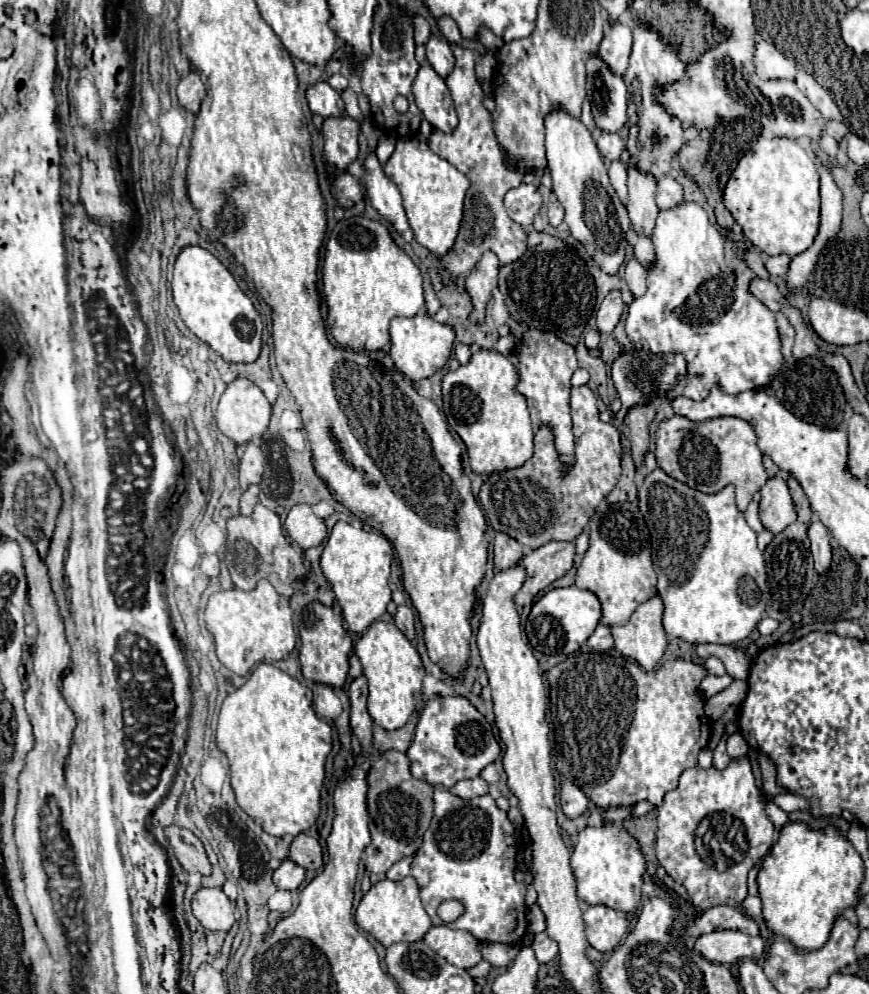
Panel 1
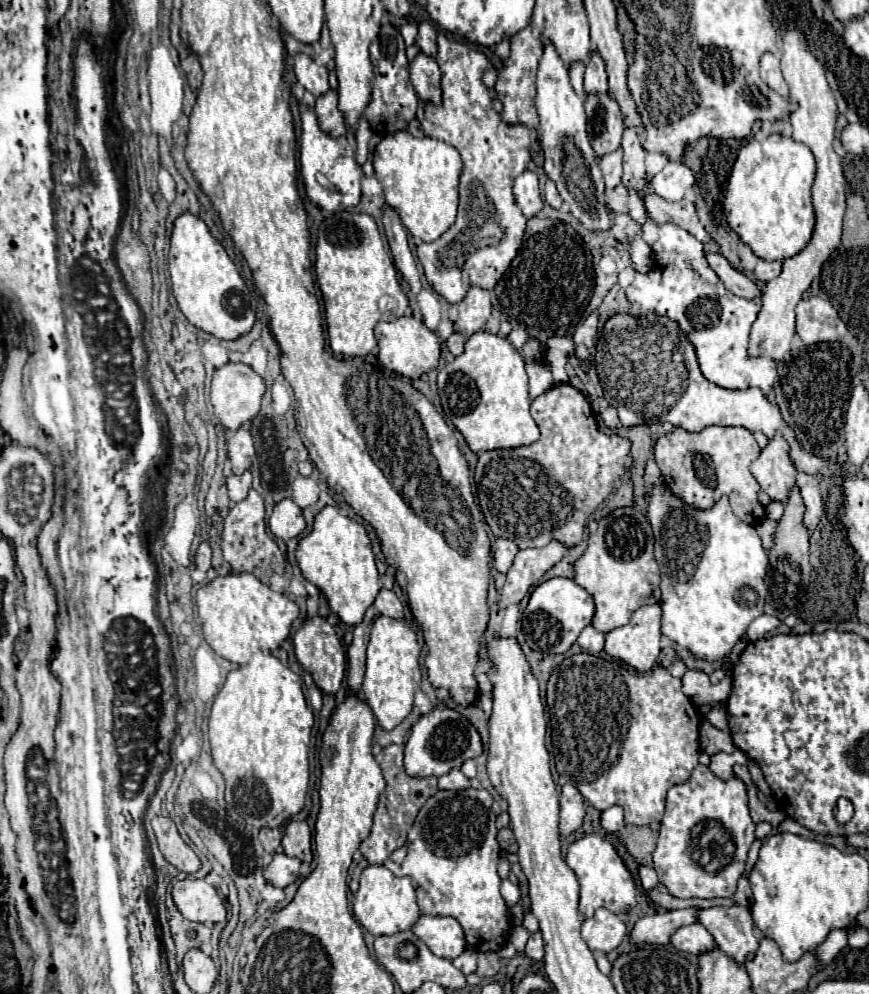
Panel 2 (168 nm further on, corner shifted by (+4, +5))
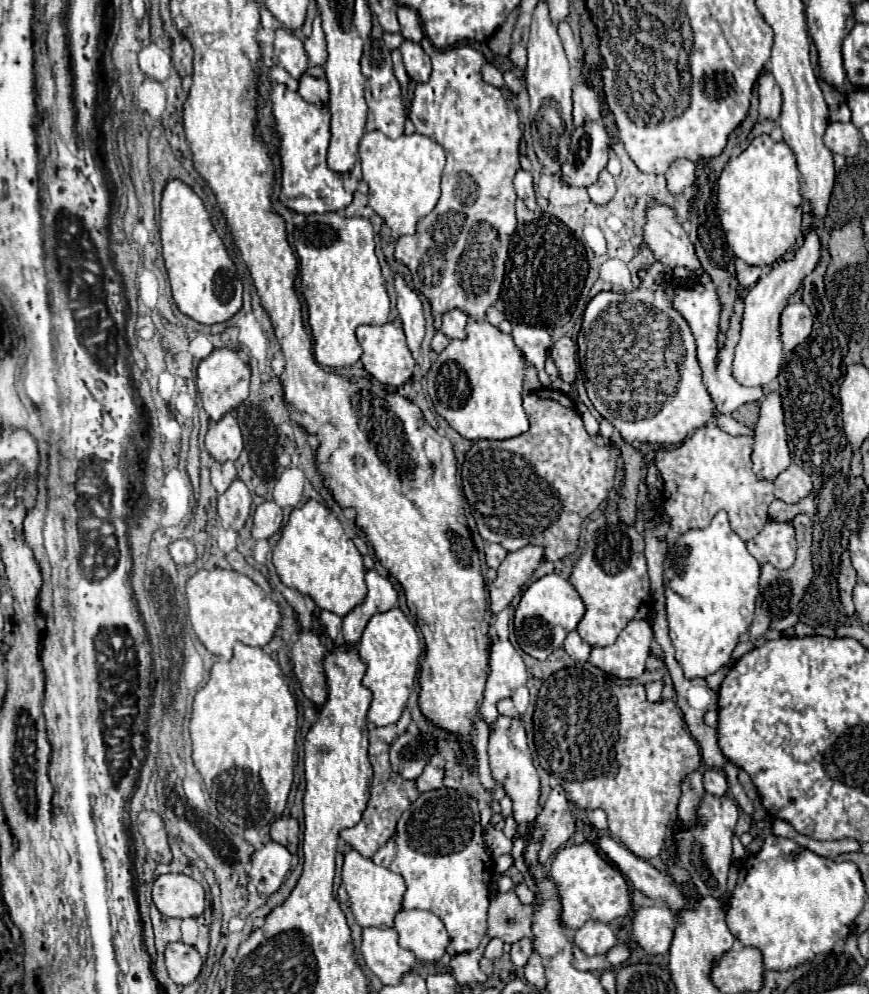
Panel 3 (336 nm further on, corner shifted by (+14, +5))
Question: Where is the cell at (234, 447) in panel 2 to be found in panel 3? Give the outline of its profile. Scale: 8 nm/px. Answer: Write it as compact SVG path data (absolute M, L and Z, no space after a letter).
M229 410L225 418L209 424L209 430L205 436L205 448L217 462L239 458L243 450L243 436L235 418L235 410Z

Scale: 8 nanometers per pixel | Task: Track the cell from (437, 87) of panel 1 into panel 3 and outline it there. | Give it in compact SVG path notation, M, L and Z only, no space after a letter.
M403 40L399 50L403 54L403 64L407 68L407 74L415 82L427 82L431 74L431 62L429 62L429 56L421 50L421 46L417 42Z

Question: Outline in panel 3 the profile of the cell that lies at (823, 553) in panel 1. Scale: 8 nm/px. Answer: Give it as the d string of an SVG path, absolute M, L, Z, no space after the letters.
M791 464L775 478L775 498L787 504L797 504L811 490L813 490L811 478L797 464Z

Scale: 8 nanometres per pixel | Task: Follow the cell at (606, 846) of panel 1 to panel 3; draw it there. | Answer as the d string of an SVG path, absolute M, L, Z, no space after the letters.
M589 842L561 848L551 862L549 878L557 886L557 896L561 902L561 924L565 928L577 930L589 918L611 922L619 916L625 916L631 908L631 896L623 874L617 868L609 866L609 862L605 862Z

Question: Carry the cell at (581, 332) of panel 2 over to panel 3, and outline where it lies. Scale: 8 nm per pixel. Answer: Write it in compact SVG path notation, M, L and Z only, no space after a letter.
M569 338L557 340L555 346L551 348L551 358L555 360L555 366L559 370L561 380L567 382L567 384L573 384L575 382L575 374L577 374L575 354L577 354L577 346Z

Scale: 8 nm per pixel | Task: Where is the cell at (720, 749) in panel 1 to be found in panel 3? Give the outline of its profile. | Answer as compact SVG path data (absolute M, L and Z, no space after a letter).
M705 770L705 776L703 776L703 784L705 784L705 790L713 796L725 796L727 794L727 778L721 770Z

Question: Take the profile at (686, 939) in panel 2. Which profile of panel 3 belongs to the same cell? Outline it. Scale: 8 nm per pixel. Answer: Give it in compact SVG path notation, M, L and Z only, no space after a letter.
M663 904L637 908L631 920L631 940L649 954L667 954L677 918Z

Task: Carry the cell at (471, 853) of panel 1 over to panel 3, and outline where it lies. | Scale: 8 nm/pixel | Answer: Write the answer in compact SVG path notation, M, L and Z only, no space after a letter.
M439 788L419 794L419 798L401 814L397 822L395 856L391 852L379 858L379 852L373 856L373 862L385 866L403 876L407 890L403 894L403 908L419 908L433 912L443 924L451 938L447 954L455 956L461 952L477 950L485 932L487 932L487 908L489 908L489 882L493 874L493 858L483 840L483 828L479 824L477 802L465 792L455 792L449 788Z

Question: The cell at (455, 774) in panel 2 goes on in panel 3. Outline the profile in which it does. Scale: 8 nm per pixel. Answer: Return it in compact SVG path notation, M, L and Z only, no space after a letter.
M425 766L423 774L415 780L415 786L419 792L427 792L427 790L441 788L441 782L443 782L443 770L433 768L433 766Z

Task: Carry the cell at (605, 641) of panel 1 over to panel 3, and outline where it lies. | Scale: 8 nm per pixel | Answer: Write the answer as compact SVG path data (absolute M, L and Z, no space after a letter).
M573 630L573 632L569 632L569 634L567 634L563 650L565 650L573 660L589 660L591 646L589 646L587 642L583 642L583 640L581 640L581 636Z

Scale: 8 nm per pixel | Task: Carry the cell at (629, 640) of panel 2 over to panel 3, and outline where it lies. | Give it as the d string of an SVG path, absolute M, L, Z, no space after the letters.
M633 620L619 634L615 644L605 648L593 648L589 662L621 680L635 680L645 670L651 640L651 626L645 620Z

